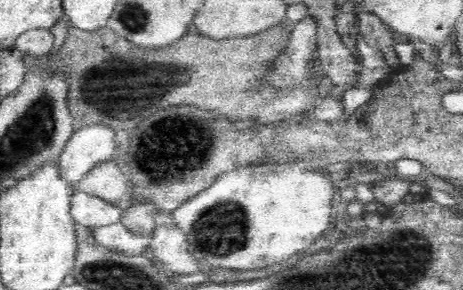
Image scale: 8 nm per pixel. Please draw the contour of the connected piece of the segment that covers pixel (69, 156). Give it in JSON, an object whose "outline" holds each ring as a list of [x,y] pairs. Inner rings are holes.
{"outline":[[[93,123],[73,132],[59,156],[62,172],[77,185],[83,173],[102,160],[115,159],[116,131],[104,123]]]}

